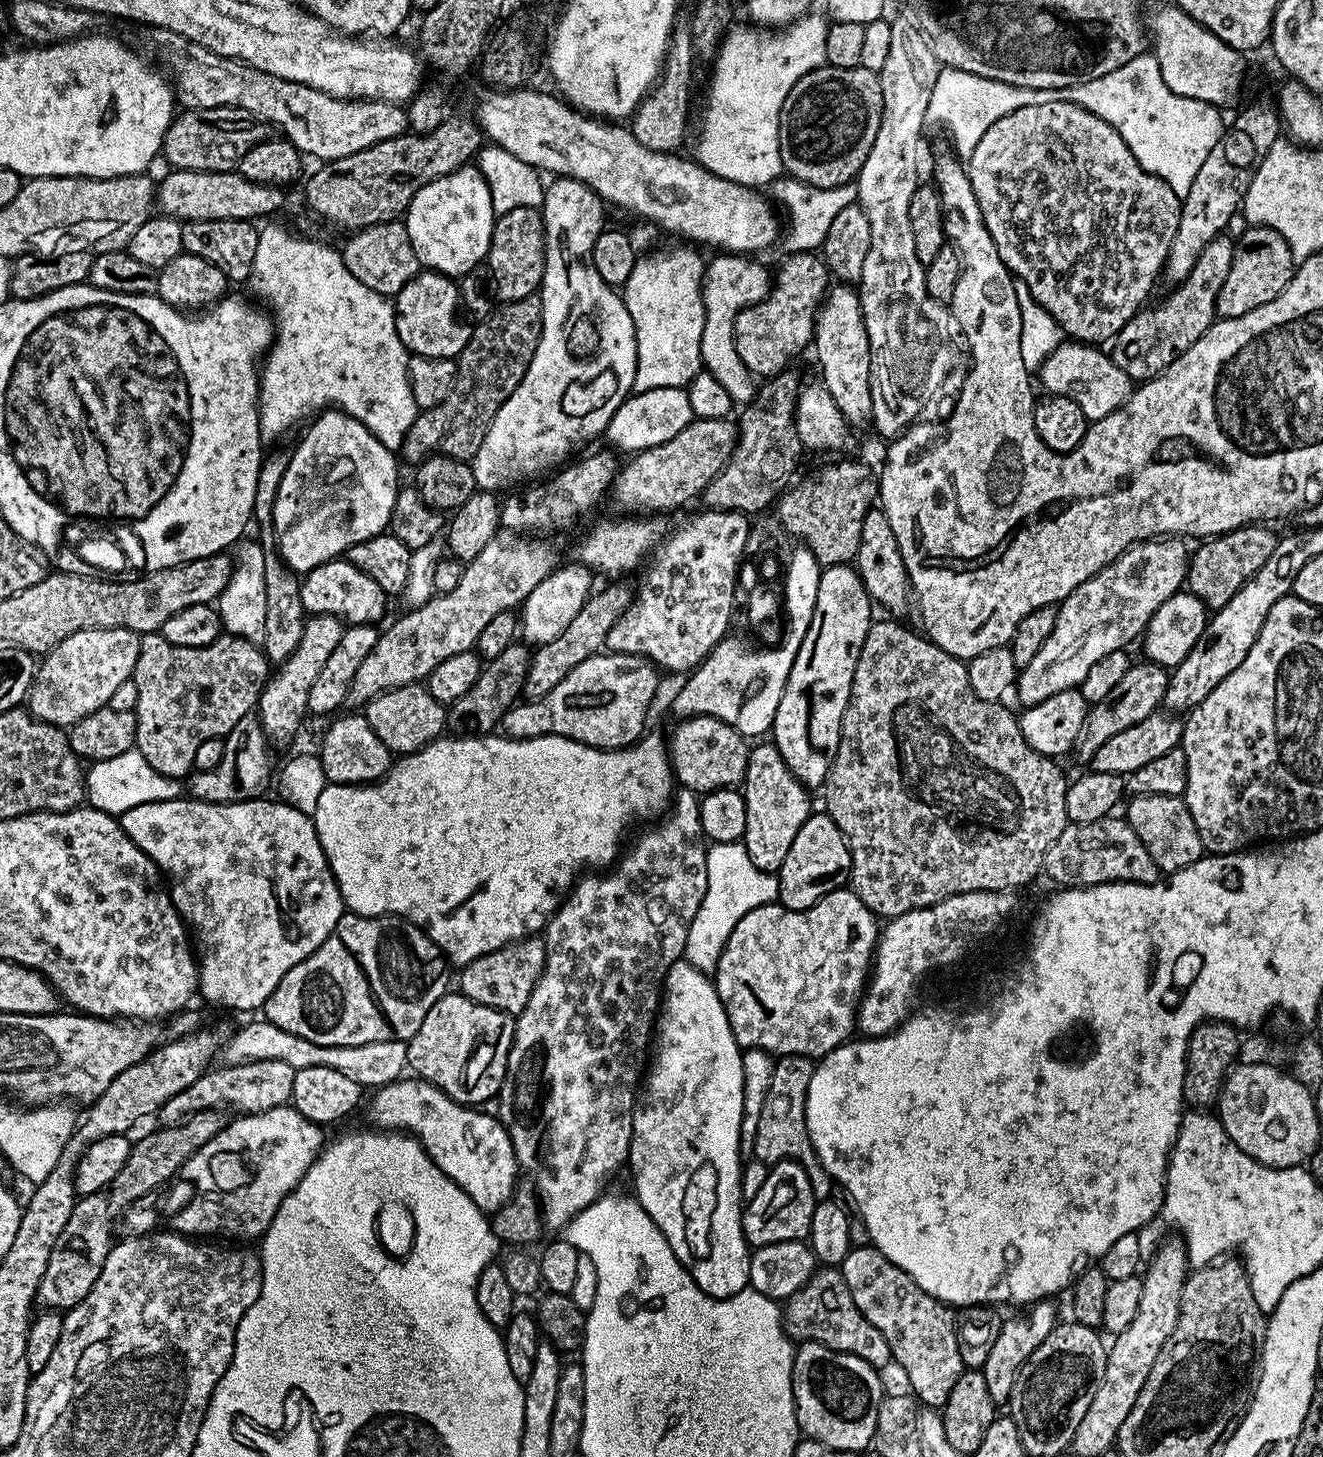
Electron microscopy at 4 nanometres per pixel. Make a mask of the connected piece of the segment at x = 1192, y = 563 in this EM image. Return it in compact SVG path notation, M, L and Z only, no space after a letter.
M1260 522L1244 525L1243 528L1235 528L1232 532L1223 532L1221 536L1214 536L1203 541L1200 549L1191 553L1188 562L1187 591L1193 592L1203 603L1205 608L1215 610L1226 606L1238 590L1262 566L1266 566L1266 558L1274 554L1274 546L1278 539L1277 533L1272 533L1271 527Z

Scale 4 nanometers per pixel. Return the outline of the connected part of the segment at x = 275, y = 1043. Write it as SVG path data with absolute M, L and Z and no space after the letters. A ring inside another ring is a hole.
M257 1018L253 1024L237 1030L236 1034L227 1039L222 1049L222 1060L225 1065L245 1064L248 1060L281 1060L291 1068L305 1068L306 1066L330 1066L330 1070L342 1070L346 1078L354 1078L365 1089L375 1090L386 1084L393 1084L405 1075L408 1068L408 1046L402 1040L387 1040L386 1042L366 1042L366 1046L318 1046L314 1042L306 1042L306 1038L298 1038L278 1026L268 1023L263 1018Z

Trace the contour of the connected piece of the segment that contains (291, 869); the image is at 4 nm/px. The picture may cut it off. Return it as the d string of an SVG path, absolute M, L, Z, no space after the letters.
M177 798L162 802L146 802L142 806L134 806L130 810L121 812L118 816L120 829L156 863L156 867L170 881L174 906L179 910L180 919L186 922L194 937L194 952L198 957L199 995L201 997L204 995L212 1004L221 1004L222 1007L233 1008L236 1012L263 1009L270 994L278 986L278 982L282 982L285 974L294 966L298 966L298 962L302 962L307 956L314 954L318 946L322 946L324 939L336 929L337 922L346 911L340 887L320 845L313 817L300 813L298 809L288 804L268 799L243 800L237 804L208 804L204 800Z

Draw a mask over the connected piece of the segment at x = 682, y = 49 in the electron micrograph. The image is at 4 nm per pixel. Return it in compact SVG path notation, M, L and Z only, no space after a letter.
M680 26L673 31L672 41L668 43L668 55L664 57L664 67L660 79L652 85L652 91L644 98L644 103L636 110L636 115L631 117L630 131L634 138L652 152L672 154L684 140L688 132L688 111L692 108L692 64L696 51L692 45L692 33L687 27Z

